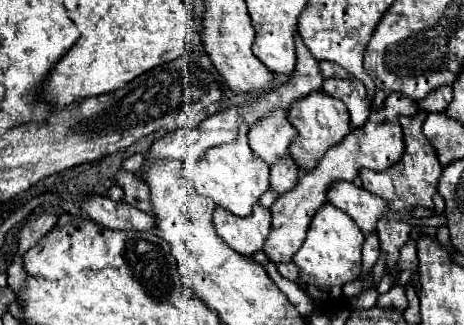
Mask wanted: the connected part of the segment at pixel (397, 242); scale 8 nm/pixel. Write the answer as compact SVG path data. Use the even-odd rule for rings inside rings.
M418 111L412 117L400 117L400 125L404 131L404 155L402 159L384 169L384 171L368 171L368 169L360 169L360 179L364 189L368 189L372 195L380 195L390 211L386 215L386 223L378 223L378 237L380 237L380 247L386 253L386 265L390 267L394 279L398 277L396 271L396 259L398 259L398 251L400 247L410 239L410 223L408 219L412 217L412 209L416 207L426 207L426 209L434 209L432 203L432 195L436 193L436 185L442 173L442 165L436 157L436 149L430 145L430 141L422 135L422 123L426 119L428 113Z

